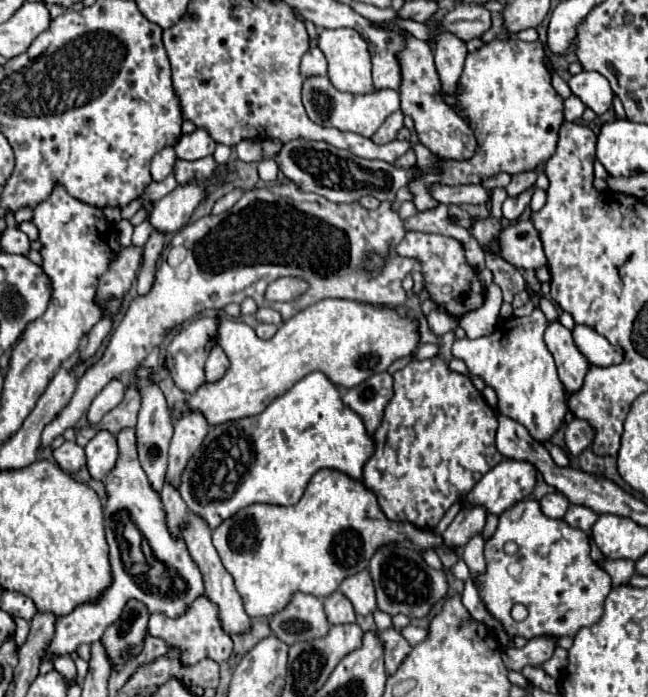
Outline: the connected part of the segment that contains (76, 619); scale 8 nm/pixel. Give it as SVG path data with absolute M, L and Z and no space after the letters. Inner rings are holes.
M122 429L116 433L118 443L118 461L114 469L106 475L106 505L104 505L104 523L106 523L106 539L110 545L110 563L112 563L112 585L102 593L102 597L96 603L86 603L74 609L74 613L60 617L56 621L56 631L52 641L48 643L42 661L50 661L52 655L70 655L74 653L82 643L94 643L102 637L106 625L112 625L118 619L118 613L126 605L130 597L140 599L146 603L150 613L166 613L170 617L182 615L182 609L194 597L204 595L204 581L200 569L194 565L192 557L188 555L188 549L182 539L174 539L168 533L166 521L164 521L164 509L160 503L160 495L150 489L150 483L146 479L146 473L140 467L138 453L136 453L136 439L134 429ZM122 515L130 519L142 537L148 541L152 555L166 567L166 573L150 573L150 567L146 567L136 557L130 557L128 543L122 537ZM168 571L174 571L176 577L168 577Z

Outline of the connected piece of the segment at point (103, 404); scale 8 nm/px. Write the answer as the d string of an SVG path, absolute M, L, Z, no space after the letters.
M112 379L98 393L98 397L92 401L92 405L88 409L88 421L90 421L90 425L96 425L108 411L112 411L124 399L126 389L128 389L128 385L122 379Z

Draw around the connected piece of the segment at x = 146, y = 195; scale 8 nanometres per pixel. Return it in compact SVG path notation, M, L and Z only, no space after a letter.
M168 175L164 181L152 181L146 189L144 189L144 193L142 193L142 205L144 205L144 209L148 209L150 205L154 205L158 199L162 199L164 195L168 195L174 187L176 187L178 183L176 183L176 179L172 177L172 175Z

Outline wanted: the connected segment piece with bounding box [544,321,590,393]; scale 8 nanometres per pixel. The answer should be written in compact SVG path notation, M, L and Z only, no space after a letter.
M550 321L544 331L544 341L556 361L558 377L564 383L566 391L572 393L574 389L580 389L590 363L574 345L572 333L560 321Z

